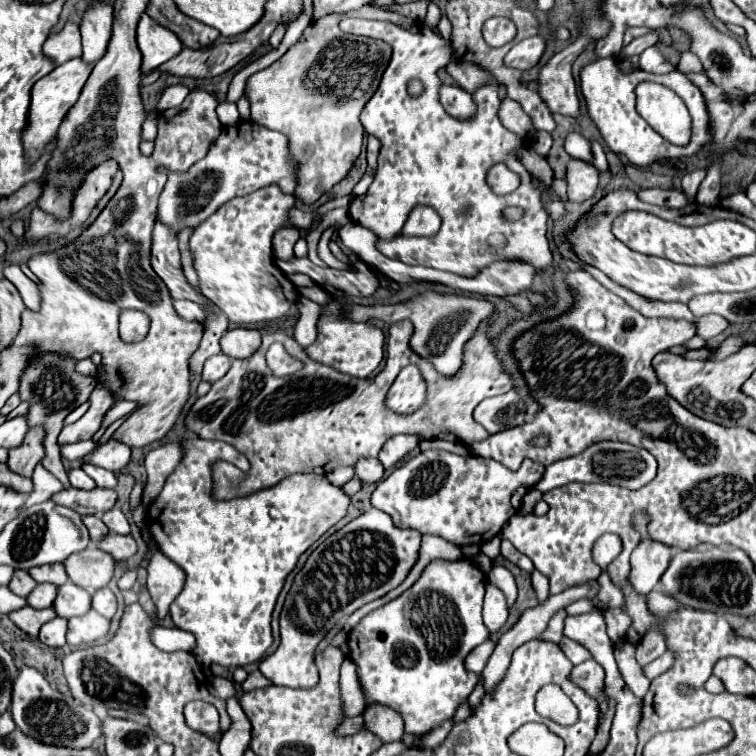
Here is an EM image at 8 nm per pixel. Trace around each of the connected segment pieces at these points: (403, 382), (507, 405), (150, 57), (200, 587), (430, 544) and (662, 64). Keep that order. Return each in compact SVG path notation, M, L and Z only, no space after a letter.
M416 366L404 368L392 384L386 404L398 414L416 412L425 400L426 383Z
M510 390L502 396L494 396L482 400L474 410L474 420L488 430L488 434L496 434L506 428L514 428L524 424L526 406L516 390Z
M142 14L138 24L138 46L142 50L142 72L158 68L172 56L176 56L184 46L172 30L154 22L148 14Z
M192 436L190 438L190 450L184 452L180 464L176 466L176 470L170 474L170 478L166 480L160 496L152 502L150 510L146 512L146 524L150 526L150 534L152 538L156 540L158 548L172 560L176 562L188 576L186 576L186 582L184 582L184 588L180 592L180 596L174 600L174 604L170 606L170 616L174 620L174 626L182 628L182 630L188 630L196 636L196 660L202 664L202 666L210 666L210 664L222 664L222 666L246 666L246 664L252 664L256 660L260 660L264 656L264 652L268 650L268 646L272 644L272 630L270 630L270 616L272 616L272 610L274 610L274 604L276 604L276 598L284 586L284 578L288 576L288 572L296 566L300 554L304 554L330 526L334 526L348 510L348 504L350 504L350 498L334 484L328 482L326 476L318 476L318 474L292 474L284 480L280 480L276 486L272 488L266 488L266 490L260 490L260 492L254 492L250 494L248 498L234 498L234 500L228 500L228 502L216 502L212 500L212 478L210 478L210 464L216 462L216 460L226 460L226 462L246 462L246 458L234 448L234 446L228 446L226 442L220 442L220 440L204 440L204 438L198 438L198 436Z
M426 534L426 536L422 538L420 558L418 558L418 562L414 564L414 568L410 570L410 588L412 588L412 584L416 582L416 578L420 578L424 566L426 566L430 560L436 560L436 558L458 560L460 556L462 556L462 550L460 550L456 544L452 544L452 542L448 542L448 540L440 538L440 536Z
M650 46L646 48L642 54L640 54L640 68L646 70L646 72L656 72L656 74L666 74L666 72L672 72L676 70L672 64L668 64L656 46Z

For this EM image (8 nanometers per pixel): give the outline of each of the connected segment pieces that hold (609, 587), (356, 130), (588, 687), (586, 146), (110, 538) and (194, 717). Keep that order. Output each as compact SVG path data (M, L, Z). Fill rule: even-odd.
M606 567L602 569L602 575L598 578L600 590L596 598L605 604L608 608L622 607L625 603L625 598L622 592L612 585L612 582L607 573Z
M330 14L310 24L296 46L246 84L252 122L288 136L290 152L300 160L296 198L306 204L338 184L358 158L364 140L360 112L378 90L392 56L392 48L382 40L342 32L338 26L342 18L342 14Z
M586 660L572 668L570 678L572 678L572 682L576 682L576 686L580 686L584 692L588 692L588 696L592 696L600 702L600 718L604 718L604 706L608 706L608 702L606 702L606 696L602 694L602 690L604 690L602 666L594 660Z
M570 132L564 140L564 150L572 156L572 158L580 158L590 162L592 160L592 150L590 150L590 140L586 140L582 134L578 132Z
M112 532L104 540L100 540L98 548L112 554L116 560L128 560L130 556L136 554L138 544L136 544L136 540L132 536L120 536L120 534Z
M195 700L190 702L184 710L186 724L194 730L204 732L214 742L220 740L220 726L218 726L218 710L204 701Z

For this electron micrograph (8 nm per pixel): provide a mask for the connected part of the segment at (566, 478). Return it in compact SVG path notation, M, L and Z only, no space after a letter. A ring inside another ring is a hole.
M598 442L598 444L592 444L590 448L586 448L578 456L558 460L558 462L546 466L544 478L540 478L540 482L534 486L534 490L526 492L520 512L522 514L533 512L534 504L542 498L542 492L548 492L558 486L566 486L570 482L606 482L606 484L616 484L616 486L636 490L636 488L646 486L654 476L656 476L656 460L648 450L636 448L626 442Z

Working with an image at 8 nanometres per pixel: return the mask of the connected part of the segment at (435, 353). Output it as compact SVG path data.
M426 292L410 302L404 304L390 304L390 306L352 306L348 314L352 314L354 322L366 322L366 318L380 318L388 324L410 320L414 324L414 332L410 338L410 346L416 354L426 358L436 372L444 376L452 376L462 366L462 350L464 344L472 338L474 330L480 326L480 322L494 312L494 306L480 298L470 296L454 296L454 294L438 294L438 292Z

